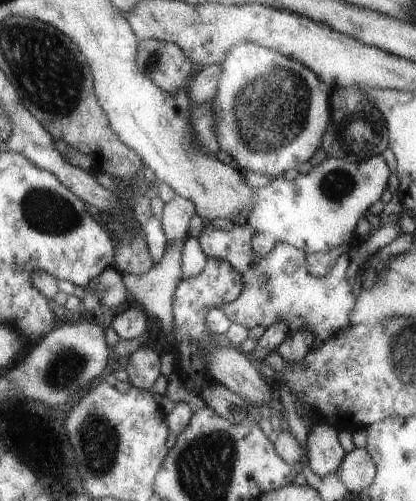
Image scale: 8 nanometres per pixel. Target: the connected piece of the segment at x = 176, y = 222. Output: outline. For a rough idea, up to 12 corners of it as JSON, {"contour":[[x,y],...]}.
{"contour":[[175,195],[160,215],[167,241],[186,239],[193,203]]}

